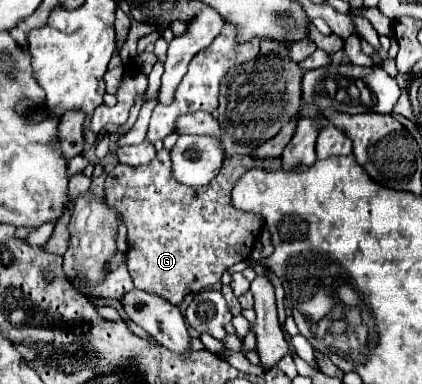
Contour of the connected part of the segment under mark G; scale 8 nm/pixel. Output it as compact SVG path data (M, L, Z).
M168 149L158 151L154 161L142 167L116 165L106 177L104 197L126 223L126 265L134 287L180 305L186 293L216 285L226 269L248 259L264 227L264 219L262 215L234 209L230 191L246 171L256 167L276 169L280 163L280 159L258 159L252 155L228 157L222 171L204 187L186 187L172 177Z

